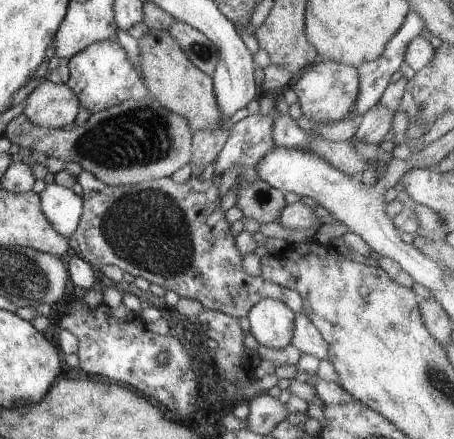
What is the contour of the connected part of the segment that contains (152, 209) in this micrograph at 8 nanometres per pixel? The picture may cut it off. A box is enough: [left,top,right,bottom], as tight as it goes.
[73,170,303,319]

